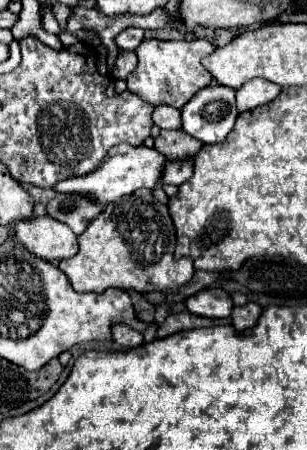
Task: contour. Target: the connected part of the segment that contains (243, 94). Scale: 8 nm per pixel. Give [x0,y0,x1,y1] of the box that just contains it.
[236,78,280,112]

